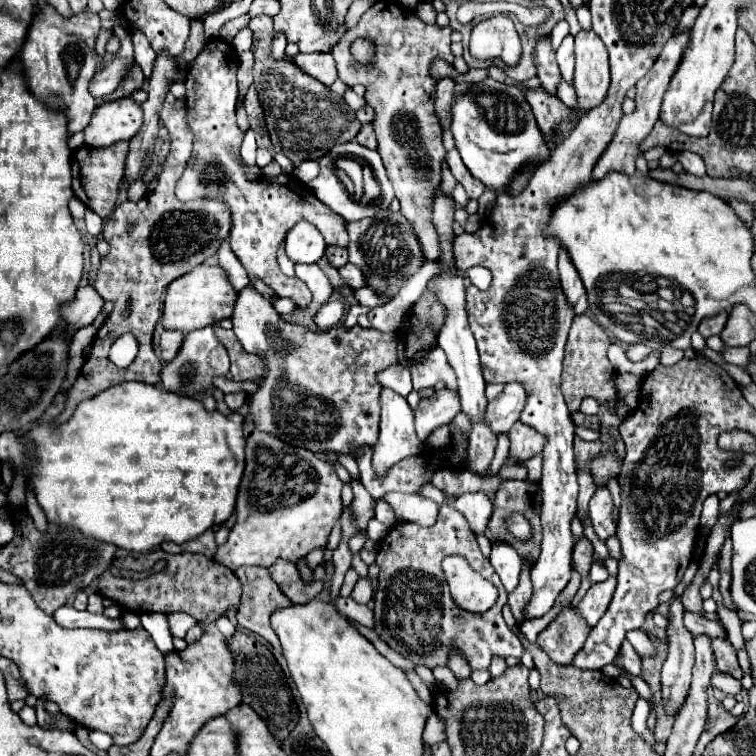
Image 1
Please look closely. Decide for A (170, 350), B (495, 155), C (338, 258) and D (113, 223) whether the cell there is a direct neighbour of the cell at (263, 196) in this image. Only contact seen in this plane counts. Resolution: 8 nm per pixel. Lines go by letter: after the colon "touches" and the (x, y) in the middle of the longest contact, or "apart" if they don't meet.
A: apart
B: apart
C: touches (337, 245)
D: touches (182, 174)

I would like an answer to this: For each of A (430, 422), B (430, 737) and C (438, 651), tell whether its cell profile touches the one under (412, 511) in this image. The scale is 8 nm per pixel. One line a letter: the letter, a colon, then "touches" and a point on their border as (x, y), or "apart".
A: apart
B: apart
C: touches (420, 524)

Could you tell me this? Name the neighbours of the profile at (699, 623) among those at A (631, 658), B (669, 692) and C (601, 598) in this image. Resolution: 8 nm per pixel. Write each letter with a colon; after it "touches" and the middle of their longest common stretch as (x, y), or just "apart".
A: apart
B: touches (685, 626)
C: apart

